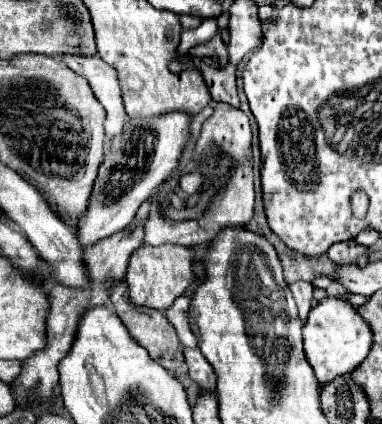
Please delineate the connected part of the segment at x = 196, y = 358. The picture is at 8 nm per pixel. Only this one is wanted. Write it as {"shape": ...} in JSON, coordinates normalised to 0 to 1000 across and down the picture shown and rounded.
{"shape":[[[484,821],[479,830],[484,830],[484,858],[495,863],[495,877],[500,877],[500,896],[516,901],[526,920],[563,925],[568,887],[552,858],[542,854],[542,844],[531,840],[531,830],[521,821]]]}

